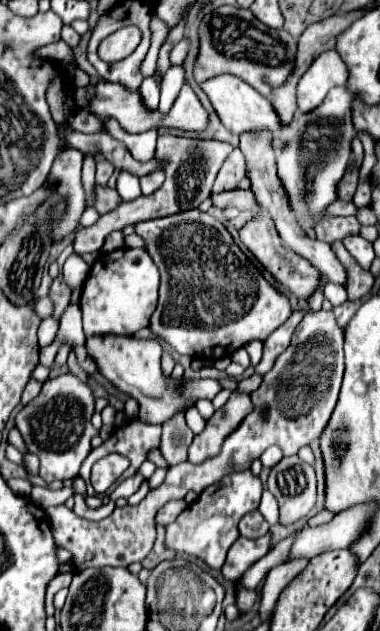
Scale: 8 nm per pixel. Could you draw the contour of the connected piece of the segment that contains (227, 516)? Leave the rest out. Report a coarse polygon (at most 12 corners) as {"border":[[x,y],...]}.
{"border":[[249,468],[205,488],[165,526],[165,546],[219,570],[259,508]]}

